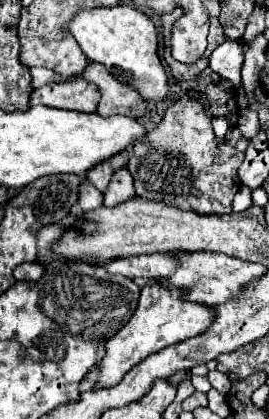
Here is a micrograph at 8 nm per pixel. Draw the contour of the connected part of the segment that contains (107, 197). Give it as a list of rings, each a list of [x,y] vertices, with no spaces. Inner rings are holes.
[[[120,169],[114,173],[114,179],[110,181],[106,193],[104,193],[104,205],[106,207],[118,207],[118,203],[124,203],[126,199],[132,199],[134,195],[134,181],[128,169]]]

